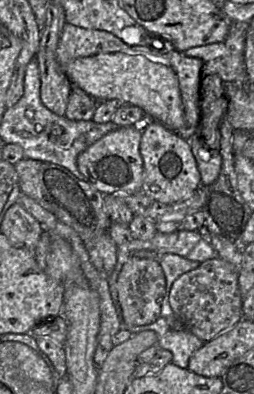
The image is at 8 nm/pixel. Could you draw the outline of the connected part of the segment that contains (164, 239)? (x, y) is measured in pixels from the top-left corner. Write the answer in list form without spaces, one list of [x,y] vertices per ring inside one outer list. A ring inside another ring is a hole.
[[[178,230],[173,233],[159,233],[148,240],[133,239],[129,243],[118,246],[117,262],[111,274],[108,276],[110,295],[114,306],[120,315],[118,305],[117,279],[127,259],[138,250],[153,251],[158,255],[172,253],[186,257],[197,243],[205,239],[204,230]]]

